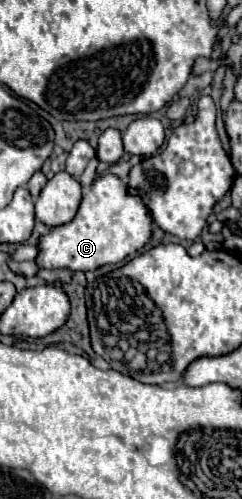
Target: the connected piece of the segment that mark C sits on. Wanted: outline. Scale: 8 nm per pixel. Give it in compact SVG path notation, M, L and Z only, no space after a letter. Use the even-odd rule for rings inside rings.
M100 175L84 191L76 217L70 223L52 227L46 235L38 239L38 255L34 261L40 269L70 269L70 271L92 271L106 263L120 263L126 257L140 251L150 241L150 235L152 235L150 227L152 227L152 221L150 221L150 215L146 213L146 207L142 205L142 199L128 195L126 181L116 175Z

